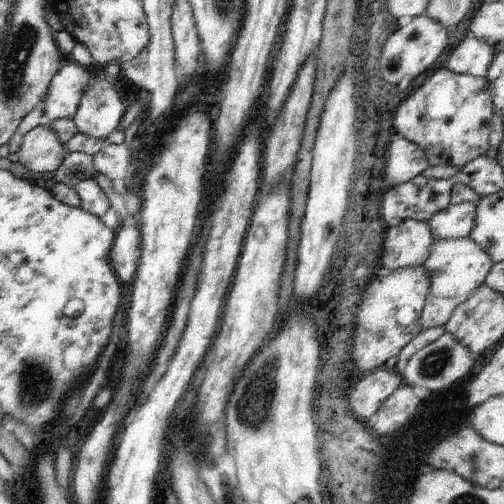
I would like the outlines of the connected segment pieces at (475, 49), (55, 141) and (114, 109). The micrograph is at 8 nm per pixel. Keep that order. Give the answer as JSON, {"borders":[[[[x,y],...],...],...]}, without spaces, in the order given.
{"borders":[[[[468,33],[448,54],[447,69],[484,78],[495,54],[495,50],[487,42]]],[[[48,122],[35,126],[23,136],[20,144],[19,162],[34,174],[56,172],[67,152]]],[[[88,67],[88,70],[92,70],[91,74],[93,77],[89,80],[89,83],[87,84],[87,87],[84,89],[84,93],[82,93],[80,104],[78,105],[76,114],[73,114],[72,120],[74,121],[74,124],[77,126],[77,129],[80,133],[87,134],[88,136],[94,136],[94,138],[103,138],[106,141],[107,136],[116,130],[116,126],[120,124],[120,120],[122,120],[123,114],[126,112],[128,108],[128,103],[125,100],[120,99],[120,94],[116,90],[114,90],[113,82],[106,76],[104,71],[93,71],[93,68]]]]}

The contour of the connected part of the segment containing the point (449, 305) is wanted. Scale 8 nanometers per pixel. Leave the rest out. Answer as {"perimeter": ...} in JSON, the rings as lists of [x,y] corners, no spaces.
{"perimeter":[[[470,237],[436,239],[422,265],[429,274],[429,289],[419,318],[421,330],[444,327],[454,309],[485,283],[492,265],[492,259]]]}

